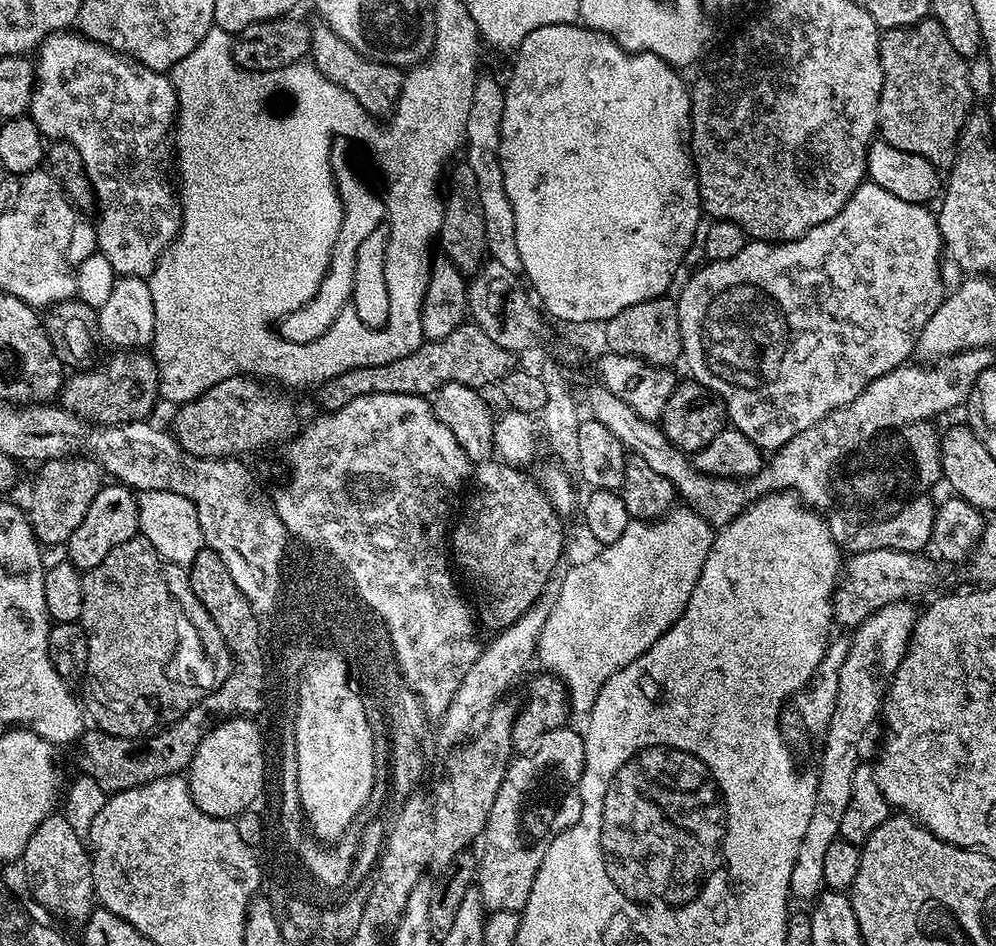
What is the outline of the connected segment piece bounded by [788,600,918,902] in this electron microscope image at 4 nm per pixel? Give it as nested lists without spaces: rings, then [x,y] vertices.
[[[907,600],[882,606],[882,610],[863,620],[859,628],[851,633],[846,662],[842,662],[842,674],[838,674],[838,706],[834,706],[830,726],[824,731],[820,768],[815,769],[814,814],[810,814],[810,826],[806,826],[802,846],[798,846],[798,858],[794,858],[794,870],[790,870],[788,890],[793,901],[812,902],[825,891],[822,865],[826,859],[826,850],[830,850],[830,846],[840,835],[842,817],[846,814],[846,805],[850,803],[854,770],[858,770],[862,763],[860,743],[875,718],[877,721],[882,710],[882,701],[888,694],[889,681],[902,662],[904,650],[908,647],[908,640],[916,625],[916,606]]]

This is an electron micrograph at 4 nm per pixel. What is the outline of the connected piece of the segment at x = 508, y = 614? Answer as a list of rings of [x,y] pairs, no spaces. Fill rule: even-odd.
[[[496,458],[477,463],[474,468],[474,484],[476,480],[476,488],[480,493],[472,500],[472,513],[462,517],[457,524],[455,521],[450,532],[451,559],[457,569],[460,567],[476,579],[484,595],[480,600],[480,608],[478,604],[478,616],[482,624],[484,619],[485,626],[493,630],[508,628],[522,614],[526,614],[531,604],[542,594],[548,580],[553,578],[557,571],[556,563],[565,555],[566,531],[560,525],[561,517],[538,487],[537,481],[535,484],[524,472],[527,471]]]

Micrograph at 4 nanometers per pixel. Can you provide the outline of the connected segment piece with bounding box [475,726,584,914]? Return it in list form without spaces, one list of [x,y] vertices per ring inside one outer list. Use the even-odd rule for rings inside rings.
[[[572,726],[542,734],[540,741],[529,752],[517,755],[508,765],[508,773],[498,790],[498,798],[494,798],[494,806],[490,806],[482,837],[484,849],[478,852],[475,887],[489,913],[519,914],[524,911],[526,898],[530,898],[530,886],[534,886],[538,866],[542,866],[542,858],[546,858],[550,842],[554,842],[559,832],[565,832],[567,828],[574,826],[574,822],[578,822],[578,814],[582,814],[580,783],[583,773],[584,738],[579,731],[575,732]]]

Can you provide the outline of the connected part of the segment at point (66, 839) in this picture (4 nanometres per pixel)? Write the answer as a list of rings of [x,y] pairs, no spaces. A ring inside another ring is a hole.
[[[49,814],[30,834],[22,857],[24,880],[32,896],[52,916],[79,925],[94,908],[92,862],[85,841],[74,834],[62,814]]]

